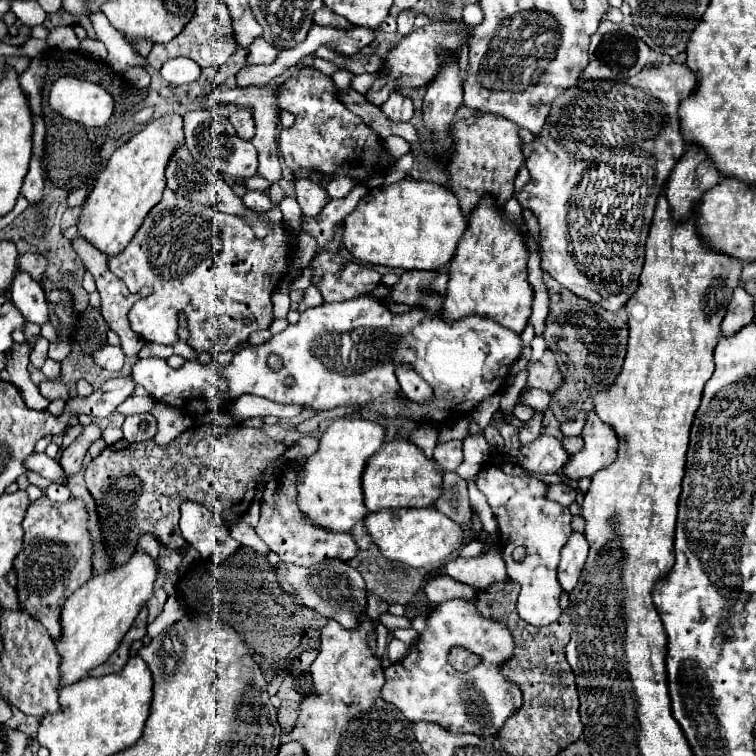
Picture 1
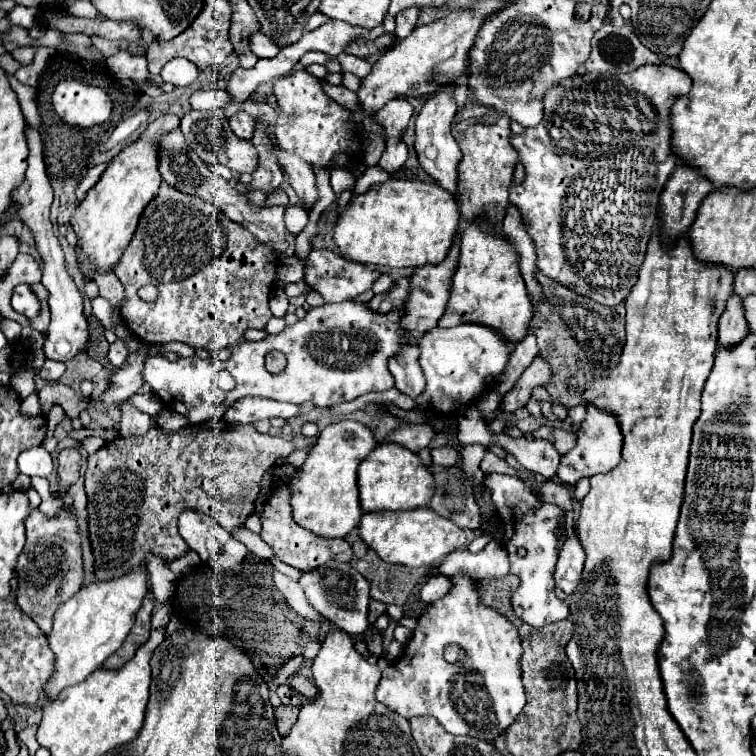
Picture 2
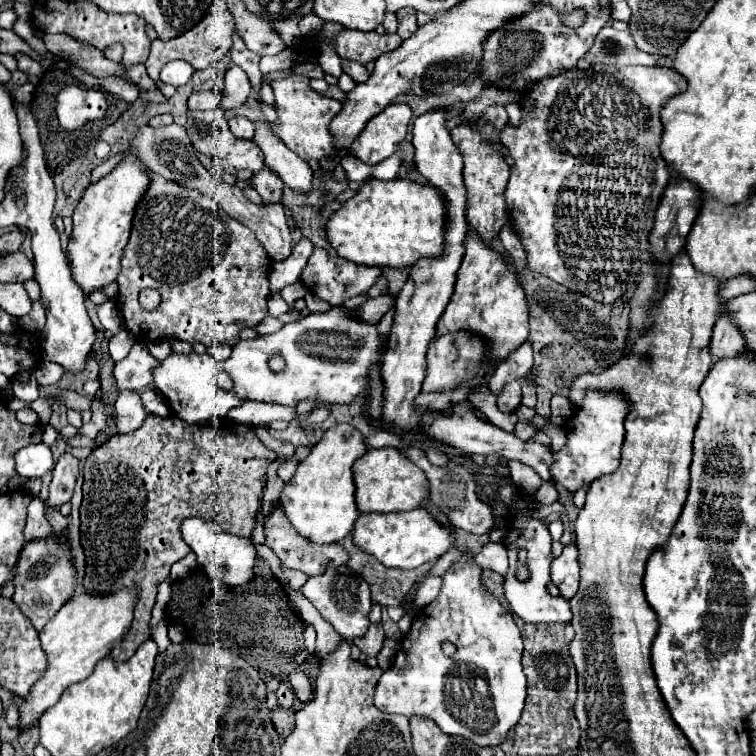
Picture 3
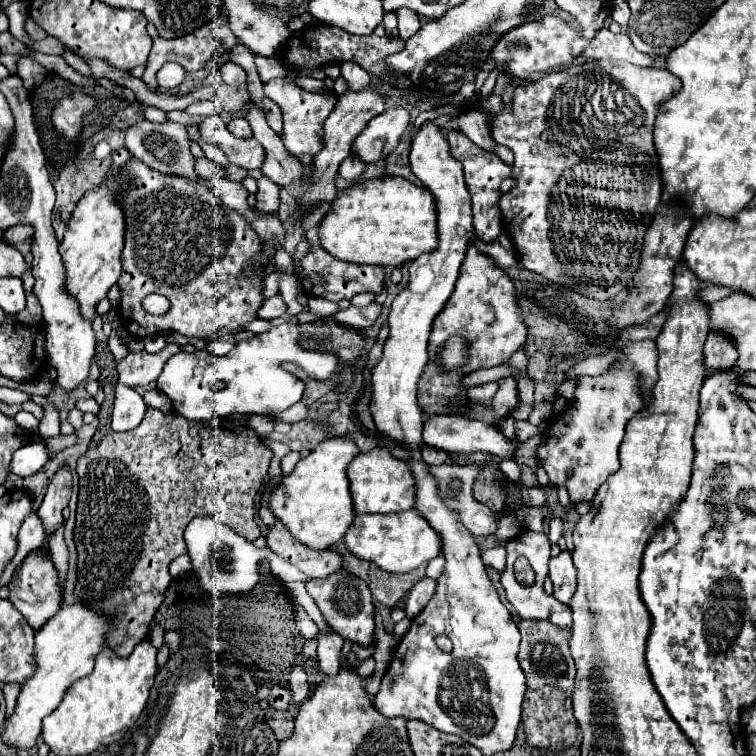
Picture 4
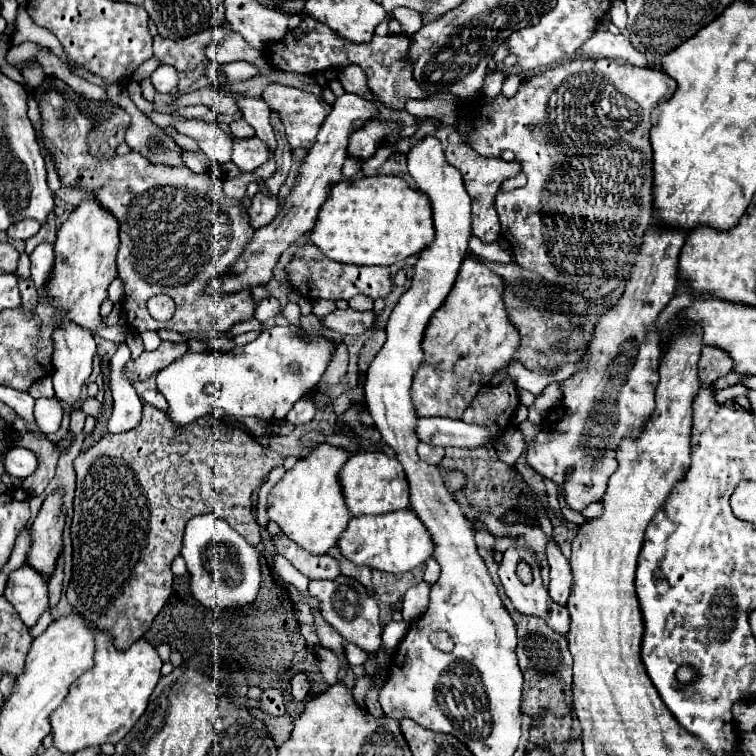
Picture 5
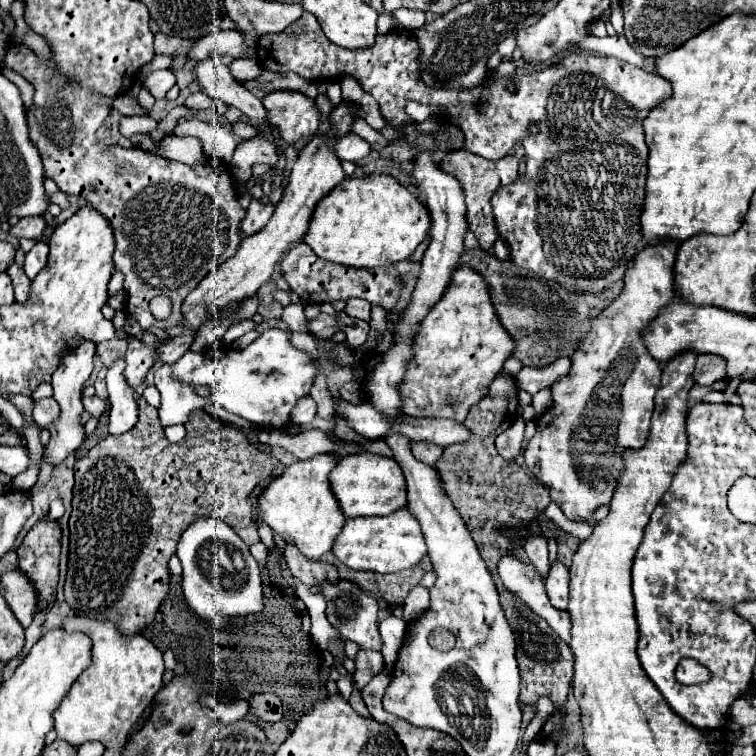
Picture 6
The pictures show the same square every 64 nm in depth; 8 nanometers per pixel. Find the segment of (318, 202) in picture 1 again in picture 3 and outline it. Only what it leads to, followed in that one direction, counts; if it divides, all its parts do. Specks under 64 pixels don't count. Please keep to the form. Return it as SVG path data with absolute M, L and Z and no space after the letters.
M256 124L254 142L264 152L266 164L282 178L282 182L286 186L290 186L292 190L302 192L302 194L308 194L312 190L314 174L312 174L312 168L308 166L308 162L300 160L300 156L296 156L292 150L284 148L284 144L280 144L278 136L270 128Z

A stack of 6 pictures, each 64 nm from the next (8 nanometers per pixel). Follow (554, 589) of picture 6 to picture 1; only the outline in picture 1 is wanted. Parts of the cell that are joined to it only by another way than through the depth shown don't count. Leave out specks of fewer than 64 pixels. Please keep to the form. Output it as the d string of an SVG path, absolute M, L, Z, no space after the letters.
M572 532L568 544L562 548L562 558L558 566L558 582L564 588L564 592L570 592L576 586L586 556L588 556L588 542L584 540L584 534Z

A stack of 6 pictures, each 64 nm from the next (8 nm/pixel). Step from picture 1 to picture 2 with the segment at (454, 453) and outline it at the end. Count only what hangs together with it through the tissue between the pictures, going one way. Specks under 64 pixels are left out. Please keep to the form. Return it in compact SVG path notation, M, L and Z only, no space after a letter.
M440 446L440 448L432 450L432 460L438 466L450 468L450 466L456 466L460 462L460 454L458 454L456 446Z

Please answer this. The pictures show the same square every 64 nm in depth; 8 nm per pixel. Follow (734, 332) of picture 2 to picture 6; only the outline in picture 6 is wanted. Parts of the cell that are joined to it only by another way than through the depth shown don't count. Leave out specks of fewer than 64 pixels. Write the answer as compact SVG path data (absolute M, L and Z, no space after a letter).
M700 354L696 360L694 382L700 386L710 386L716 380L726 378L726 364L724 358L712 354Z

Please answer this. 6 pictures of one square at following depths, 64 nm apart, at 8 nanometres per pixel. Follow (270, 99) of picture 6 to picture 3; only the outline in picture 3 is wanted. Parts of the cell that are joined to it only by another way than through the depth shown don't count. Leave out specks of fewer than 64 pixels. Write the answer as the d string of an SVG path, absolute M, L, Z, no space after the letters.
M292 74L286 78L274 78L270 82L276 96L276 112L278 122L272 126L272 132L302 160L324 160L326 156L336 156L336 140L328 128L328 124L336 118L342 104L338 100L326 98L310 88L310 78L302 74Z

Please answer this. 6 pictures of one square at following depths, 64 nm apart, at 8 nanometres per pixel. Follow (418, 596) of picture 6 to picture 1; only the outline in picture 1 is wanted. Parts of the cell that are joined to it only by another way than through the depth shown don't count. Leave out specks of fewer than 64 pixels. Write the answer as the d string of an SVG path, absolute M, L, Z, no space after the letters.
M440 574L436 578L432 578L428 584L426 584L426 596L430 602L434 604L442 604L442 602L448 602L452 598L462 598L462 600L468 600L468 602L474 602L476 600L476 590L464 582L458 582L458 580L452 580L450 576L446 574Z

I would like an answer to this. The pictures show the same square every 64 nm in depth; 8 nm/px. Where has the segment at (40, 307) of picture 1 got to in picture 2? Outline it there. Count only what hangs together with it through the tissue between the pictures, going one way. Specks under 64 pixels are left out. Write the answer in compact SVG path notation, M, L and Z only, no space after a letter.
M18 284L12 292L12 308L26 318L36 318L40 314L40 300L30 288L30 284Z

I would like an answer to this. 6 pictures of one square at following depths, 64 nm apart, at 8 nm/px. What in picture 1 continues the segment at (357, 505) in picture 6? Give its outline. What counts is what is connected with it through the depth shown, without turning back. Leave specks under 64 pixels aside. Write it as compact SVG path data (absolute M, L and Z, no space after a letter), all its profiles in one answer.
M408 440L386 442L370 460L362 476L364 504L368 512L384 508L420 508L432 506L440 494L440 470L416 444Z

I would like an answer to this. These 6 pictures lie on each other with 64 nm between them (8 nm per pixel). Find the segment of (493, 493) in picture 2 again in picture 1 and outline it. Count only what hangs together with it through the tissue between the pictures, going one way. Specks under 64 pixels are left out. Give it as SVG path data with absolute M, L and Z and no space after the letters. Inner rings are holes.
M480 468L476 476L478 490L488 498L488 504L496 516L500 540L502 540L502 558L506 562L506 574L508 580L514 580L520 584L520 596L518 596L518 614L522 620L526 620L532 626L548 626L556 622L562 614L558 602L560 594L564 592L560 588L560 582L556 578L556 568L560 560L560 550L568 542L568 536L572 534L572 514L566 506L548 500L548 484L532 474L520 474L520 476L506 476L504 472L492 472L494 468ZM524 546L526 558L522 562L512 560L514 548Z

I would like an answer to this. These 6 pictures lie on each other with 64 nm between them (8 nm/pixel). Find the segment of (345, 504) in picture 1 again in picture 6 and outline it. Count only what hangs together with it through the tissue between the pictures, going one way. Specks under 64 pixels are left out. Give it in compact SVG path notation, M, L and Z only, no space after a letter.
M330 452L316 454L308 460L298 460L290 464L276 480L272 480L260 496L260 518L288 544L296 544L300 552L312 560L318 560L332 548L340 528L346 524L346 516L328 482L328 476L336 464L338 458Z

